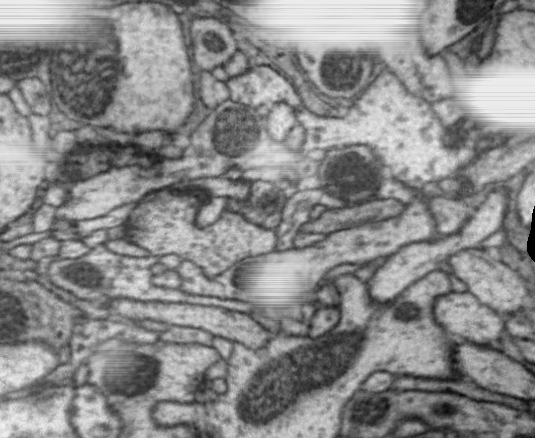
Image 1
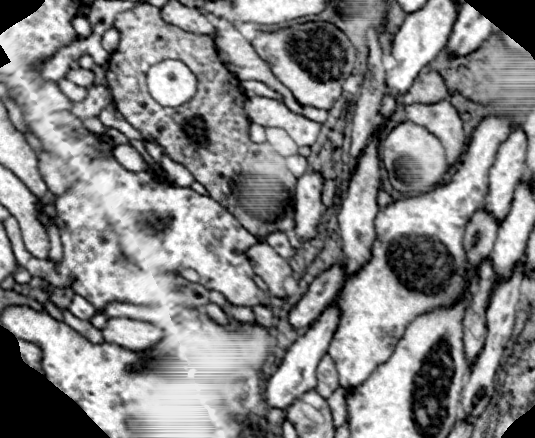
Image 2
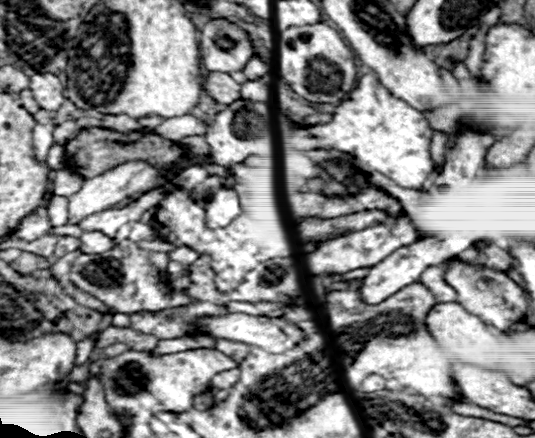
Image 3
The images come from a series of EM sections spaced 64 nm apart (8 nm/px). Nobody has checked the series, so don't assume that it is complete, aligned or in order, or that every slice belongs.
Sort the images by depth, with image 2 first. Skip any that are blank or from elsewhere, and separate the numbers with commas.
2, 3, 1

